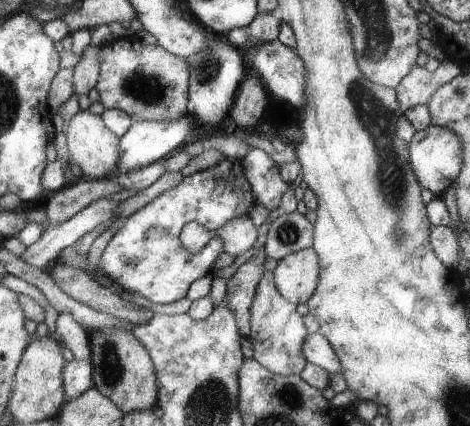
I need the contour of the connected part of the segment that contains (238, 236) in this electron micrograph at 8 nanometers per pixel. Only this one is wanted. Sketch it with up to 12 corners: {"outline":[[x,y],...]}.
{"outline":[[245,215],[219,229],[236,257],[255,247],[259,227]]}

